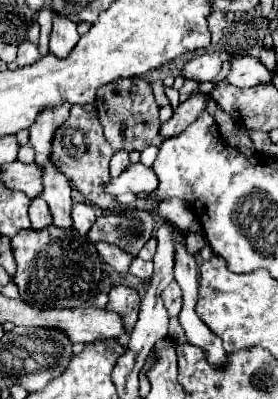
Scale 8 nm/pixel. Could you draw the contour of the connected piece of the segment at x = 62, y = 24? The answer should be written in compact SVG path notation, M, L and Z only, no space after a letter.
M56 16L50 34L50 52L56 56L68 56L68 52L76 46L80 34L76 30L76 22L68 16Z

